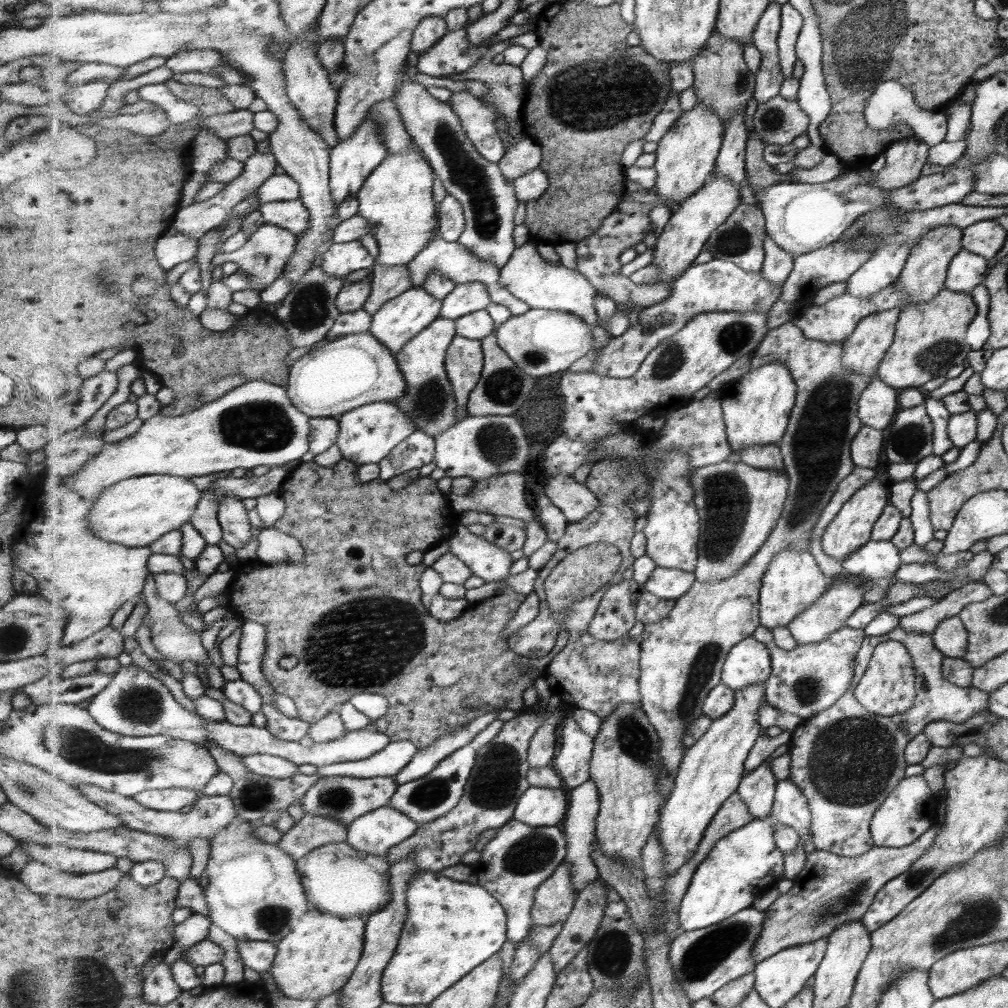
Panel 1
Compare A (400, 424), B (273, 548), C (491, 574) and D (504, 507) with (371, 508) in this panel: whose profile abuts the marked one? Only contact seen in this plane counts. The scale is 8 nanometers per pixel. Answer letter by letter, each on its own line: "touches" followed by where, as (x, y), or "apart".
A: touches (351, 461)
B: touches (286, 560)
C: touches (453, 532)
D: touches (452, 506)

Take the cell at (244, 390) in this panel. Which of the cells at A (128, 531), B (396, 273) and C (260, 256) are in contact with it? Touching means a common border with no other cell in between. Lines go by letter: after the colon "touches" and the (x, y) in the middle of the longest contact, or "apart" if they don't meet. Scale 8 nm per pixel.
A: touches (117, 483)
B: apart
C: apart

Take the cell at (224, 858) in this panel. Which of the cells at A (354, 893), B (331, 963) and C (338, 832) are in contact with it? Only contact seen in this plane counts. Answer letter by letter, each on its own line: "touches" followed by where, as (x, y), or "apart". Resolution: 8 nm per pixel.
A: touches (304, 886)
B: touches (297, 925)
C: touches (287, 852)

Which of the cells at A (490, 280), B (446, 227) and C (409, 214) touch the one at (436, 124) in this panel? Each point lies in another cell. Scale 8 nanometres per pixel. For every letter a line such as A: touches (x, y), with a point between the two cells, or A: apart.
A: touches (478, 256)
B: touches (463, 212)
C: touches (430, 165)

